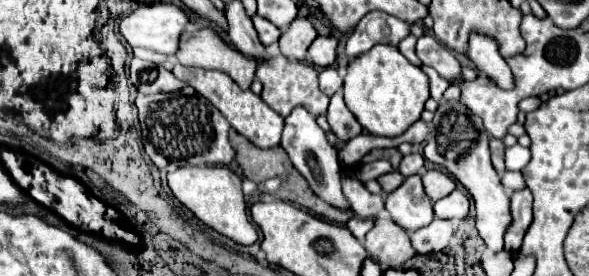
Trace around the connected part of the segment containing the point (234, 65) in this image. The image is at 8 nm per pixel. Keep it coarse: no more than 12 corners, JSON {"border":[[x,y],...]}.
{"border":[[214,27],[184,31],[176,59],[228,73],[250,89],[258,61]]}

